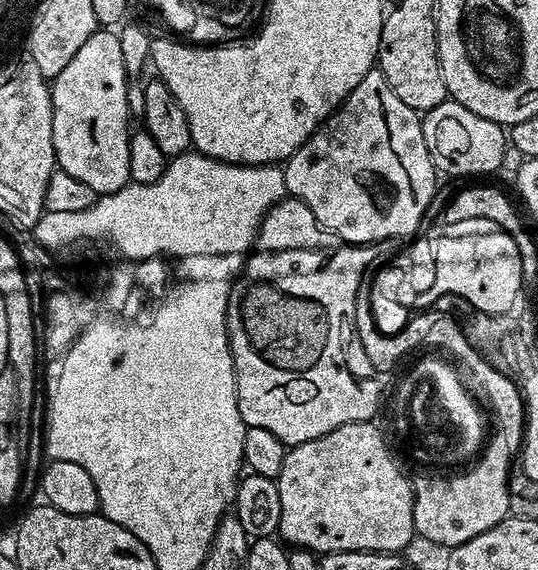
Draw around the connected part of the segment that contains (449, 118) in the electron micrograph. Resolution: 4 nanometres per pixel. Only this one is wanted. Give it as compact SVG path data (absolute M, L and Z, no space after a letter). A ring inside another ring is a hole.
M446 99L439 107L424 114L422 125L424 141L438 172L449 175L481 175L501 169L507 146L507 133L494 121L475 115L455 100Z

